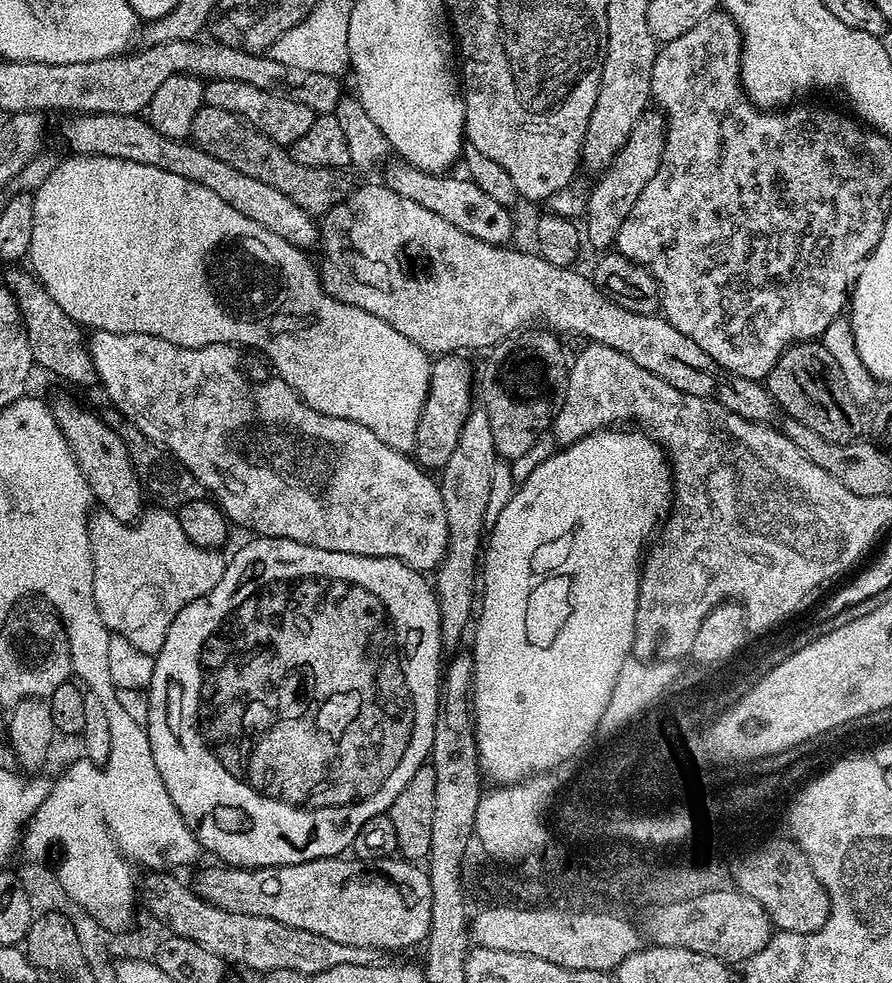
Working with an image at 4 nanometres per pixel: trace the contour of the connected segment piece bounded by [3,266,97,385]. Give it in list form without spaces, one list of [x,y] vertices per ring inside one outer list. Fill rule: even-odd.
[[[12,266],[5,274],[3,283],[6,285],[12,297],[16,299],[16,305],[20,315],[24,318],[24,329],[26,338],[30,342],[32,359],[37,365],[40,364],[48,372],[53,372],[60,380],[69,380],[72,384],[93,384],[97,383],[94,362],[88,353],[88,345],[82,333],[81,325],[50,298],[50,294],[40,283],[39,279],[31,271],[23,272],[20,266]]]

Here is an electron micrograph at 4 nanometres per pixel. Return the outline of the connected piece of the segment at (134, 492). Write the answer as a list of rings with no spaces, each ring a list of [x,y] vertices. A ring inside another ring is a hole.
[[[60,396],[56,401],[51,401],[50,407],[52,416],[58,422],[58,430],[62,430],[78,462],[78,470],[82,470],[90,486],[93,501],[103,511],[114,514],[118,522],[129,526],[135,524],[145,507],[146,493],[134,474],[134,466],[130,462],[124,439],[97,413],[95,416],[90,409],[83,408],[78,401],[71,400],[68,396]]]

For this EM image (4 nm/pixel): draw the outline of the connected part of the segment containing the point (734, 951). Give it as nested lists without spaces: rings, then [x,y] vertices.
[[[735,890],[704,893],[686,901],[649,907],[647,912],[642,928],[653,945],[694,950],[694,954],[713,956],[729,966],[743,965],[774,934],[774,925],[766,910],[754,898]]]

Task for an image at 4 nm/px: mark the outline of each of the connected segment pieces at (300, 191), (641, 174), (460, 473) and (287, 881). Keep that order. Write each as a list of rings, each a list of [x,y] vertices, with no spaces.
[[[202,106],[194,114],[191,139],[206,154],[214,154],[214,158],[222,158],[226,166],[234,166],[234,170],[242,170],[250,178],[258,178],[258,182],[266,182],[266,186],[274,186],[281,194],[286,194],[290,202],[302,206],[313,218],[323,217],[334,206],[343,204],[352,191],[353,181],[348,181],[348,172],[339,168],[315,168],[302,166],[294,162],[291,151],[283,144],[276,144],[269,136],[252,128],[242,118],[230,114],[230,110],[218,110]]]
[[[645,110],[638,118],[638,122],[634,126],[634,130],[630,130],[630,134],[626,138],[626,142],[618,150],[618,154],[605,172],[599,173],[595,177],[596,185],[589,191],[586,196],[586,217],[588,216],[588,232],[586,228],[586,240],[600,250],[608,250],[616,243],[616,235],[618,230],[622,230],[622,222],[626,222],[626,218],[630,214],[630,210],[634,210],[634,202],[638,202],[638,194],[642,194],[642,190],[646,186],[646,182],[650,182],[650,178],[654,178],[654,174],[658,172],[658,166],[662,162],[662,154],[664,153],[664,129],[666,121],[659,111]]]
[[[482,406],[473,407],[462,426],[462,434],[458,434],[458,446],[454,446],[454,454],[450,454],[438,476],[442,506],[446,508],[448,545],[440,565],[434,569],[434,591],[440,607],[440,642],[445,649],[456,650],[461,647],[460,639],[464,631],[466,636],[474,616],[478,561],[482,556],[482,541],[486,536],[483,519],[489,504],[490,477],[493,476],[497,459],[494,434],[490,431],[486,410]]]
[[[339,855],[284,864],[280,868],[216,867],[220,868],[204,868],[197,874],[194,891],[207,904],[218,906],[218,910],[274,918],[274,922],[282,922],[282,926],[310,930],[310,934],[322,934],[322,938],[359,948],[412,948],[415,944],[423,945],[428,938],[431,926],[431,882],[427,871],[419,863],[403,858],[358,860]]]

